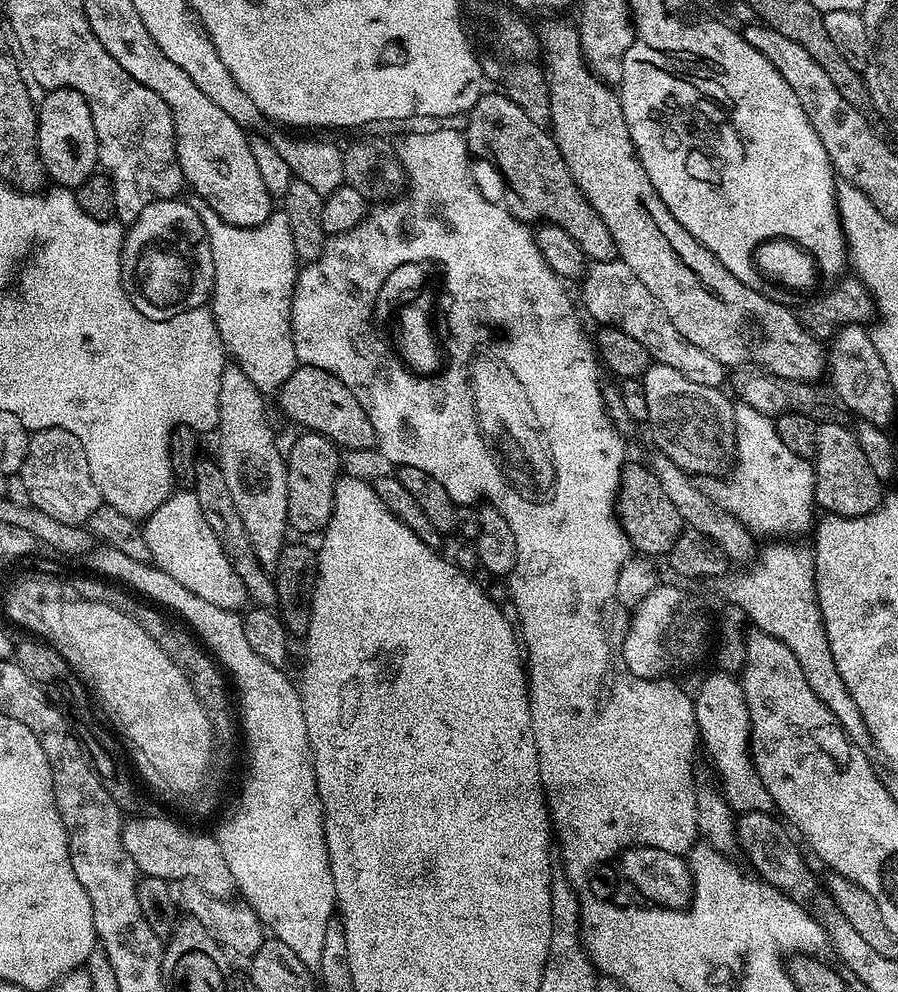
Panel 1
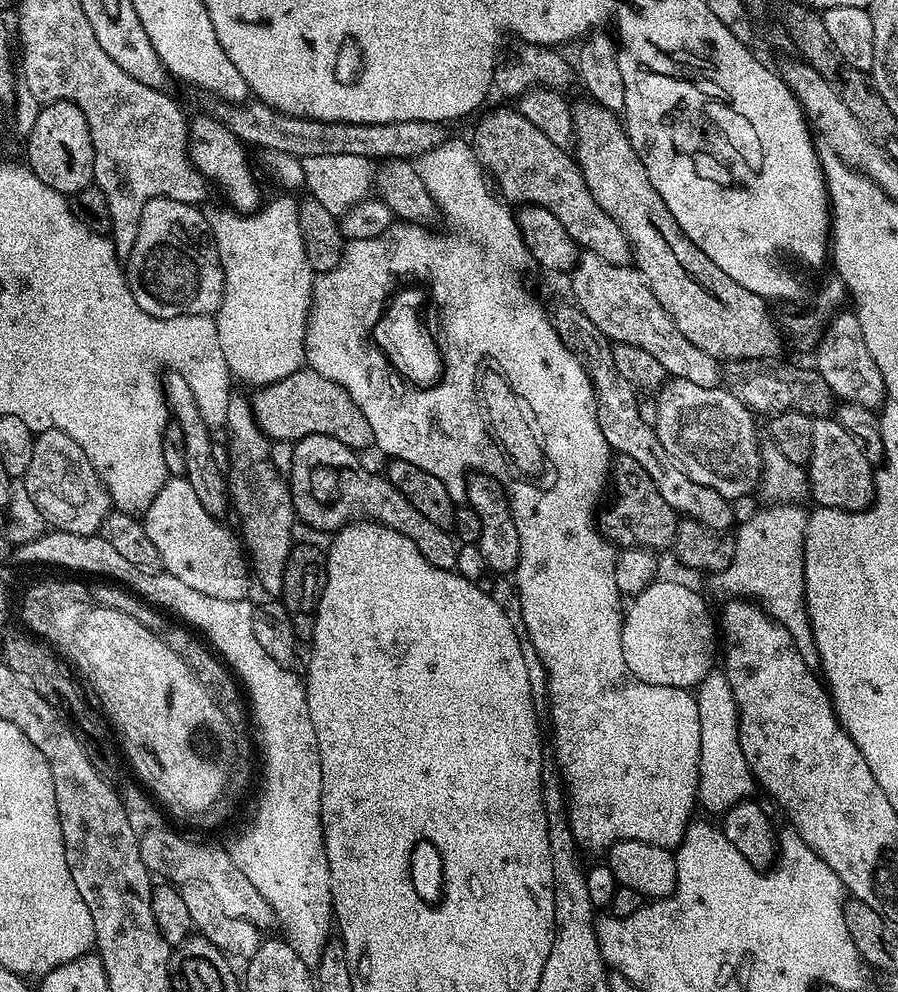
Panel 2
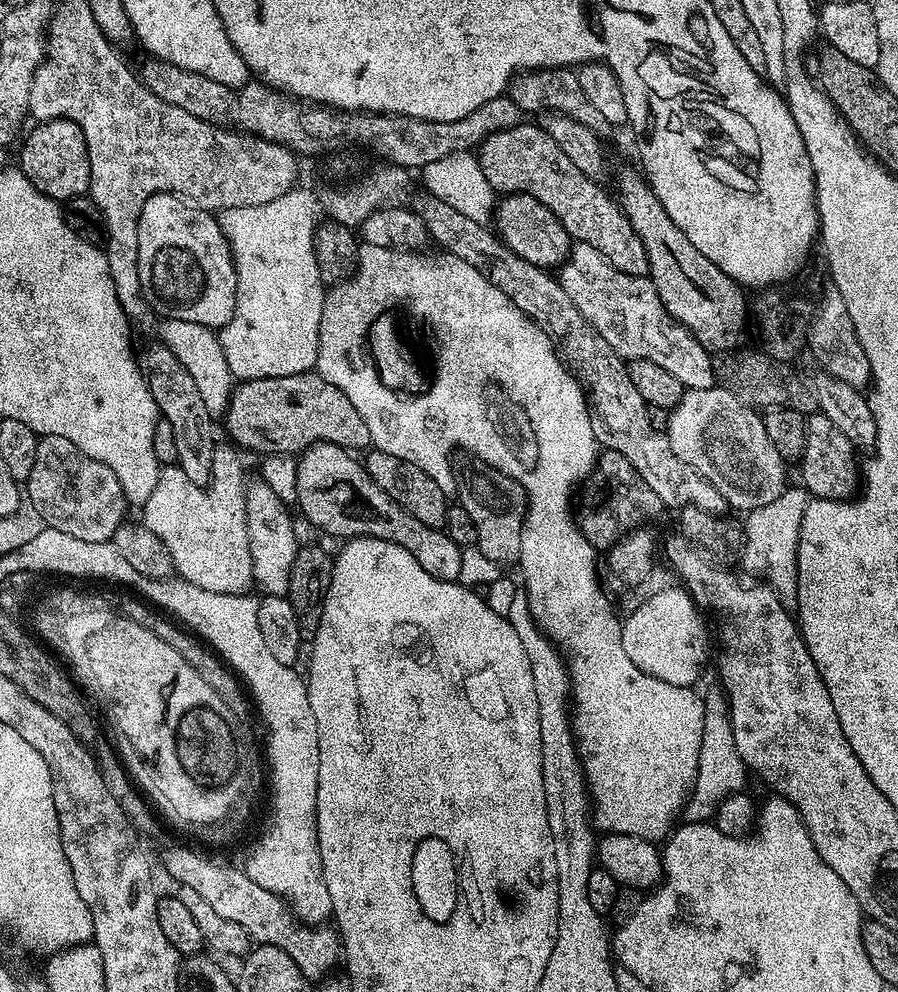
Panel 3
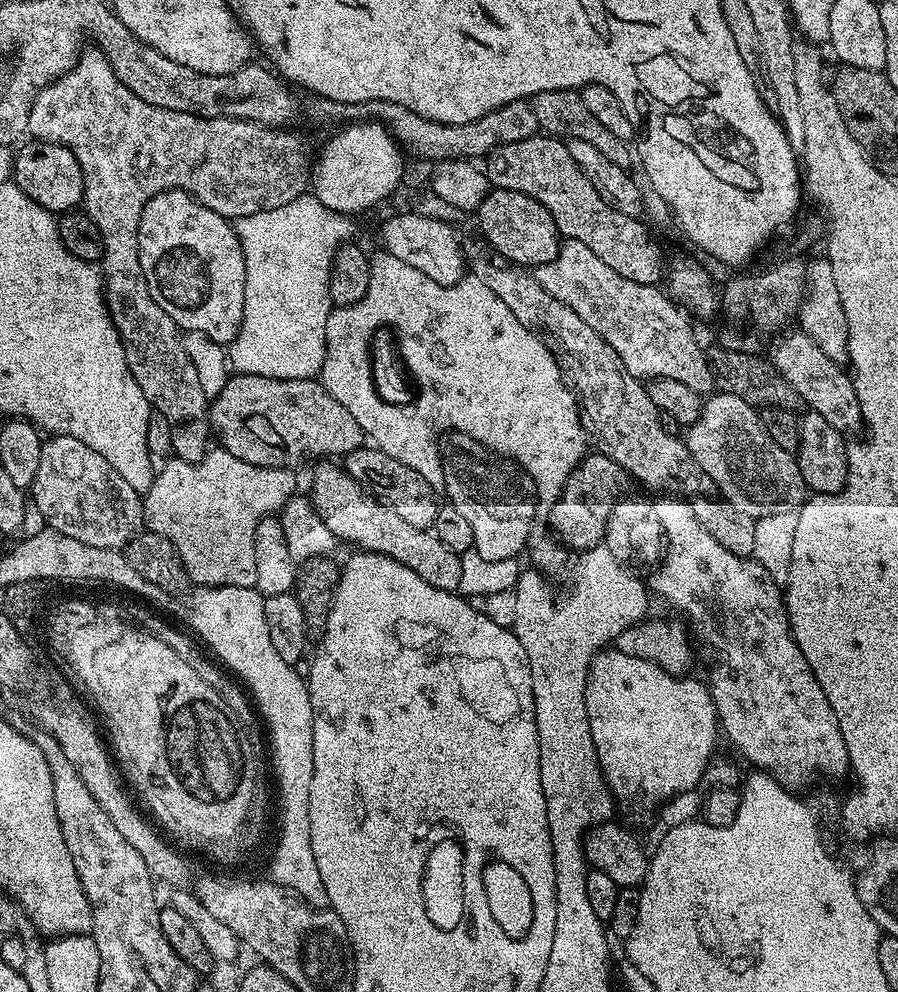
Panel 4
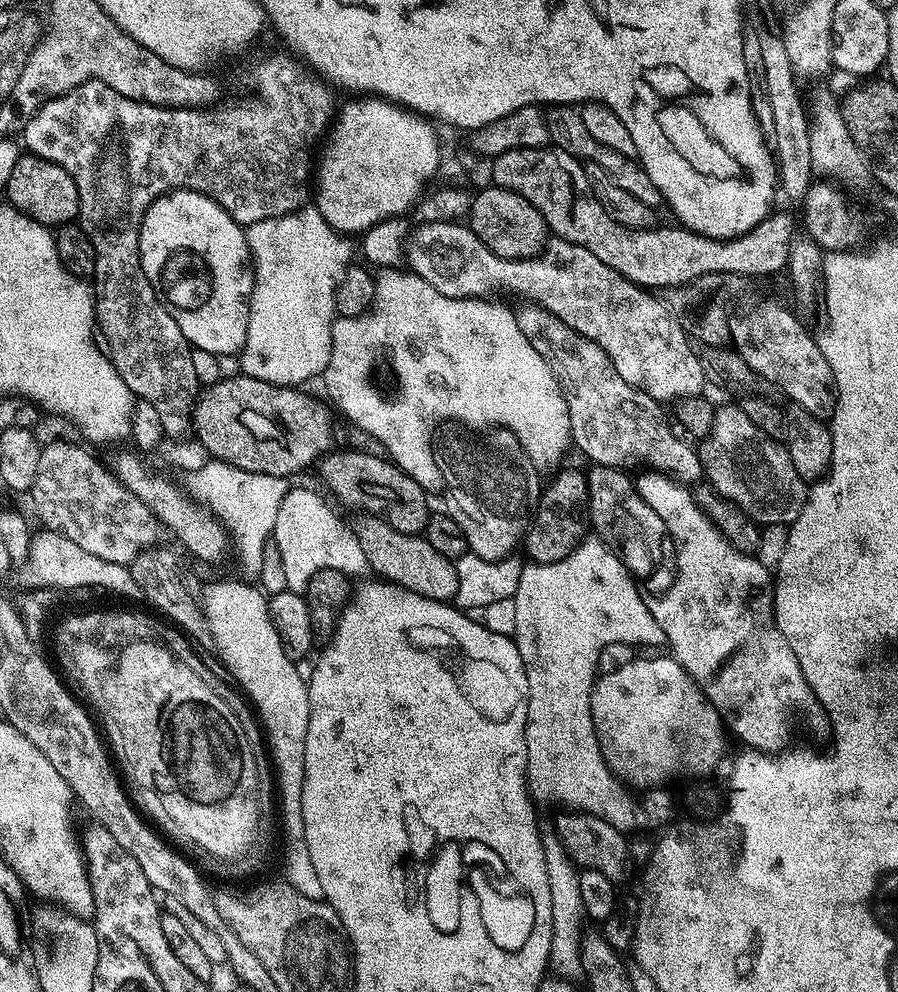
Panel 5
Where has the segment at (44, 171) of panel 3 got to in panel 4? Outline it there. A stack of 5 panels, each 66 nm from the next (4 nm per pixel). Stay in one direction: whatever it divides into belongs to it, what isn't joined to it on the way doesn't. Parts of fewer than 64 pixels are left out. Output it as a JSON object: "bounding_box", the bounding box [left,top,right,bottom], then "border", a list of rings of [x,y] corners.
{"bounding_box":[12,138,84,214],"border":[[[32,138],[21,143],[12,162],[12,180],[38,206],[53,214],[79,209],[84,199],[82,166],[66,146],[54,142]]]}

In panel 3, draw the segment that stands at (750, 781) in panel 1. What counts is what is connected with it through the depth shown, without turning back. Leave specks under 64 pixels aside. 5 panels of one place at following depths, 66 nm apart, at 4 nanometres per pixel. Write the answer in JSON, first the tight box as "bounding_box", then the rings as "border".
{"bounding_box":[683,691,750,824],"border":[[[723,691],[704,692],[704,722],[702,724],[702,746],[698,752],[698,774],[692,787],[688,801],[684,803],[683,823],[703,824],[711,821],[716,814],[716,807],[730,794],[745,791],[744,779],[750,773],[744,767],[738,754],[738,746],[734,746],[734,730],[728,717],[728,698]]]}

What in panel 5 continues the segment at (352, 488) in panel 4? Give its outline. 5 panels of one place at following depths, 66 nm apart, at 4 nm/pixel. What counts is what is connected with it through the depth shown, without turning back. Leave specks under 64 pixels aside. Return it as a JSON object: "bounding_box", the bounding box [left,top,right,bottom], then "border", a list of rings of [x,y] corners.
{"bounding_box":[356,514,458,601],"border":[[[371,514],[361,515],[360,528],[356,532],[362,551],[368,559],[368,568],[377,577],[389,582],[403,585],[416,594],[433,596],[435,600],[455,601],[458,594],[458,570],[453,561],[447,560],[430,542],[410,534],[402,534],[402,530],[394,530],[388,521]]]}

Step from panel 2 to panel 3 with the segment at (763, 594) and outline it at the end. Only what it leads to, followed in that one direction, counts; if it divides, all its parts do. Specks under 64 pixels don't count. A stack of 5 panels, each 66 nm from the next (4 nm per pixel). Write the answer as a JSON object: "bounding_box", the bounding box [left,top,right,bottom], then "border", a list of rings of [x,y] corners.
{"bounding_box":[743,486,810,606],"border":[[[803,486],[787,487],[774,502],[760,506],[747,513],[743,521],[744,550],[743,571],[769,584],[780,595],[785,606],[796,604],[798,590],[798,538],[802,530],[802,518],[806,516],[806,506],[810,499],[808,489]]]}

